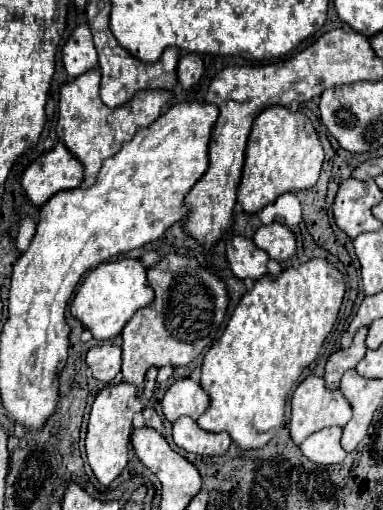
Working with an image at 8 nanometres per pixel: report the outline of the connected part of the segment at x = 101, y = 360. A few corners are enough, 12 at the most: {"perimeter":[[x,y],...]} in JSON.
{"perimeter":[[114,343],[92,347],[86,363],[94,379],[110,383],[122,353]]}

